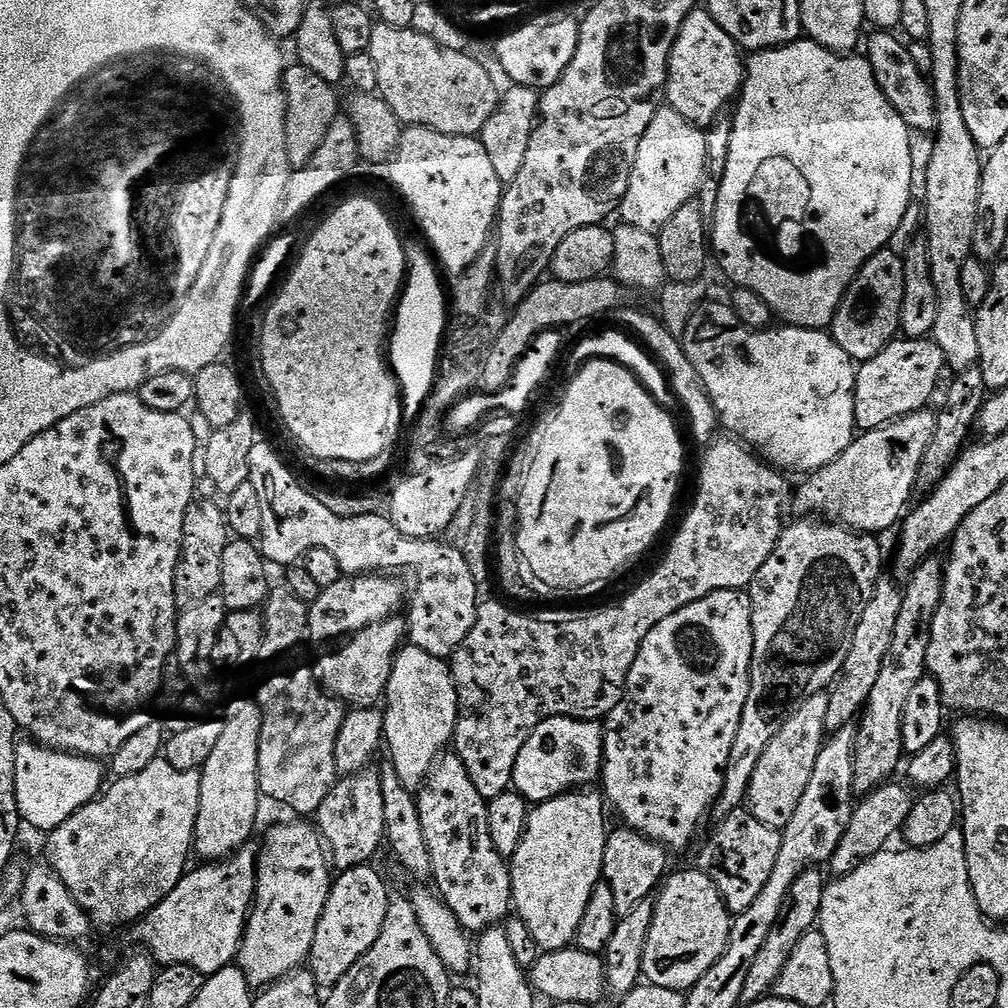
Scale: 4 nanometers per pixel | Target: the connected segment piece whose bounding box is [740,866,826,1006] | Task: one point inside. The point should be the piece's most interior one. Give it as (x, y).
(801, 914)

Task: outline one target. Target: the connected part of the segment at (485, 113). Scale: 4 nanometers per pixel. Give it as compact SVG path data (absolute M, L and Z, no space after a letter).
M381 22L373 23L370 46L367 52L374 58L378 70L378 94L394 110L401 125L432 128L435 132L451 136L479 137L480 131L490 122L494 110L500 105L501 89L496 89L492 76L481 61L466 53L440 47L427 31L415 32L415 27L392 28Z

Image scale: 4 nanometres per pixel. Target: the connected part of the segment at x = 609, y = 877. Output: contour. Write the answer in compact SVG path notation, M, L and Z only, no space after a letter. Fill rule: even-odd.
M620 826L617 832L616 829L609 831L604 851L602 880L614 893L617 912L623 914L634 911L642 901L653 895L651 892L655 888L657 891L661 887L669 871L668 856L670 856L669 849L663 844L653 844L645 836L641 836L639 832L634 832L627 826Z

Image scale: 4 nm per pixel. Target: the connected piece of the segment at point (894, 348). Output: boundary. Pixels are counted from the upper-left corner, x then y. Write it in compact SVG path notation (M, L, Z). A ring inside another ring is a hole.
M931 338L893 340L878 354L874 354L874 358L863 361L856 369L854 414L857 429L861 433L873 432L896 423L904 416L925 411L931 405L928 403L940 384L943 372L946 372L944 355Z

